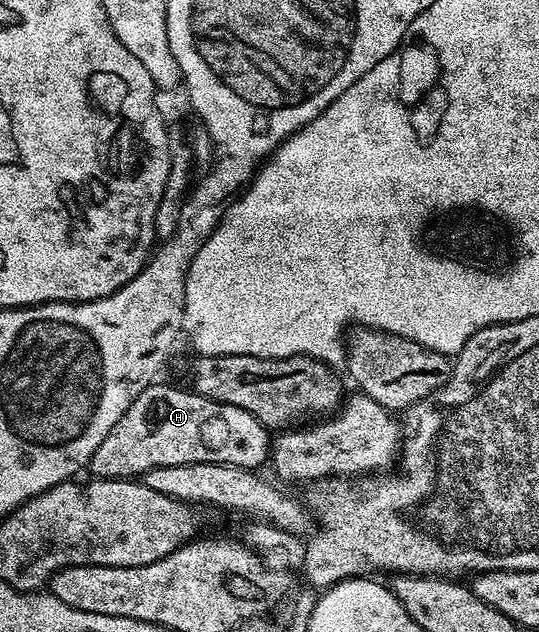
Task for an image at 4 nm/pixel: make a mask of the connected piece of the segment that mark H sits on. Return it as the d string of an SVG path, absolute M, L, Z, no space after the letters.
M154 382L144 388L127 406L123 418L111 426L111 434L99 442L99 450L90 458L87 468L93 471L94 477L103 480L120 480L122 478L141 478L147 470L159 466L183 466L195 462L215 462L230 464L250 470L260 469L260 464L270 459L271 432L247 410L239 406L227 405L223 402L208 400L198 396L192 390L184 392L181 388L172 388L169 384Z

